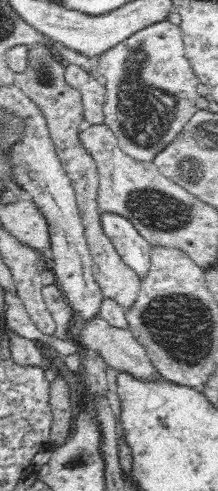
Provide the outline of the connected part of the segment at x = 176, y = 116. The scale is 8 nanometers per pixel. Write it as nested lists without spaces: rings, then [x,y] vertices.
[[[169,20],[159,21],[158,23],[154,23],[145,27],[141,31],[134,33],[128,39],[121,41],[118,45],[115,45],[112,49],[109,49],[107,52],[101,53],[95,59],[96,66],[96,75],[101,78],[101,80],[105,84],[105,100],[104,100],[104,121],[116,136],[118,140],[119,146],[121,150],[130,157],[137,159],[138,161],[153,161],[154,157],[162,151],[166,147],[166,145],[170,145],[176,137],[178,137],[178,133],[182,132],[182,129],[185,129],[185,125],[189,123],[190,118],[199,110],[196,108],[196,99],[200,95],[198,95],[198,85],[201,81],[198,79],[197,75],[194,73],[192,66],[189,64],[188,59],[186,59],[185,51],[184,51],[184,40],[183,34],[180,30],[179,25],[175,25],[171,23]]]

